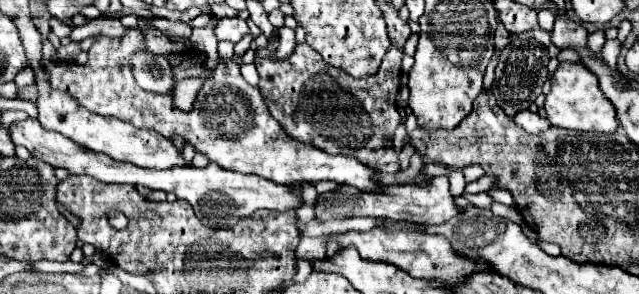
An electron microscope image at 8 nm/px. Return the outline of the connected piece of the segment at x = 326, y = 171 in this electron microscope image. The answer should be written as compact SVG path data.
M127 28L121 38L99 36L97 42L89 50L87 64L71 64L71 62L65 62L65 60L51 60L51 62L43 60L43 66L45 66L45 72L49 74L51 88L67 92L69 96L73 96L77 100L79 106L87 108L89 112L99 114L99 116L119 118L123 122L133 124L135 128L155 130L155 132L163 134L165 138L171 138L171 136L177 134L185 140L185 144L191 144L199 154L207 156L209 162L219 164L223 170L235 170L235 172L241 172L241 174L257 174L257 176L263 176L263 178L273 180L277 184L305 184L305 182L333 180L337 184L351 184L359 190L379 190L381 182L377 182L373 178L373 170L367 168L365 164L357 162L355 158L331 156L331 154L325 154L325 152L317 150L315 146L301 144L301 142L295 142L293 138L289 138L281 130L281 126L277 126L277 120L271 116L269 108L265 106L263 94L255 86L249 86L245 82L245 78L239 72L239 64L235 60L221 60L219 58L219 64L211 70L211 76L203 80L203 86L201 86L195 102L193 102L193 108L189 112L183 112L173 102L173 90L175 90L177 82L181 82L183 78L201 78L203 72L207 70L207 66L205 64L195 64L193 62L195 54L189 52L189 50L187 52L161 54L171 64L173 88L171 88L171 92L165 92L165 94L145 92L137 86L137 82L133 80L133 74L131 74L131 58L133 58L133 54L143 52L143 50L147 52L147 40L145 40L143 32L139 28Z

